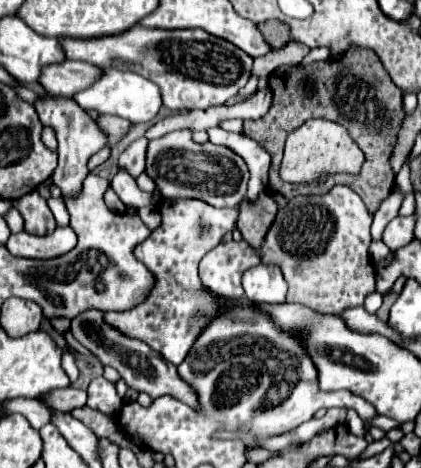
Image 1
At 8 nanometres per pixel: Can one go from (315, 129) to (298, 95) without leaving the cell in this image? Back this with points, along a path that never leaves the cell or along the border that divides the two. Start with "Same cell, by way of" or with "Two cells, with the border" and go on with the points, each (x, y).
Two cells, with the border (280, 171), (287, 137), (298, 128), (301, 128), (308, 120), (323, 118), (345, 126), (346, 130), (349, 130), (354, 142), (358, 144), (364, 154)

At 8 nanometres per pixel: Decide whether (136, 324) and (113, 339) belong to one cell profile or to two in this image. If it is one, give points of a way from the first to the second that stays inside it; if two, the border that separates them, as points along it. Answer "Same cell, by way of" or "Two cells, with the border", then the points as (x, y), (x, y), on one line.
Two cells, with the border (105, 313), (104, 318), (108, 324), (127, 334), (127, 337), (143, 340), (152, 350), (159, 352), (168, 362), (172, 362), (177, 367)

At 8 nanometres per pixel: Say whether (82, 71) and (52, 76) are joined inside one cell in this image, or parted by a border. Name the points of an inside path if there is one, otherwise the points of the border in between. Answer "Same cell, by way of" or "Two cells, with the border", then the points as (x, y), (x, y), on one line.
Same cell, by way of (59, 81)

